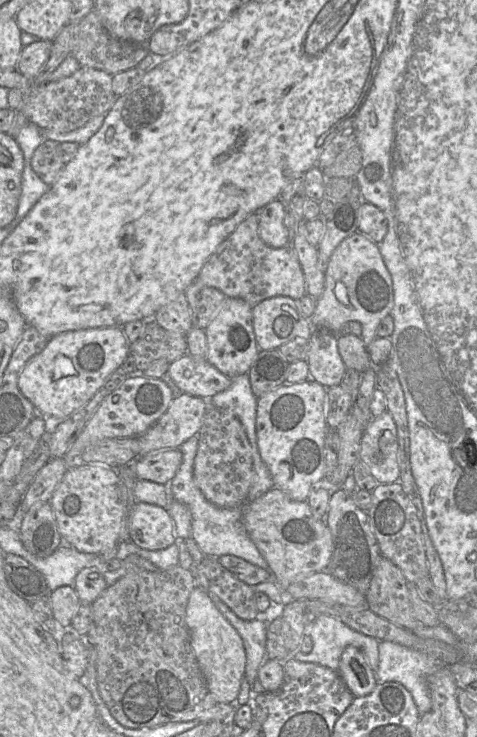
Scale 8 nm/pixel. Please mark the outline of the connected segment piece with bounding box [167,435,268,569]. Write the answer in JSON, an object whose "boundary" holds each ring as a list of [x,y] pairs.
{"boundary":[[[194,435],[179,447],[182,453],[182,462],[176,475],[167,485],[170,498],[186,505],[191,513],[191,538],[206,557],[234,555],[255,566],[268,569],[267,562],[249,538],[244,528],[242,522],[243,506],[228,508],[218,507],[210,503],[204,497],[200,489],[193,487],[191,482],[187,482],[186,479],[189,480],[189,474],[193,471],[193,455],[196,441],[198,441],[198,437]]]}

